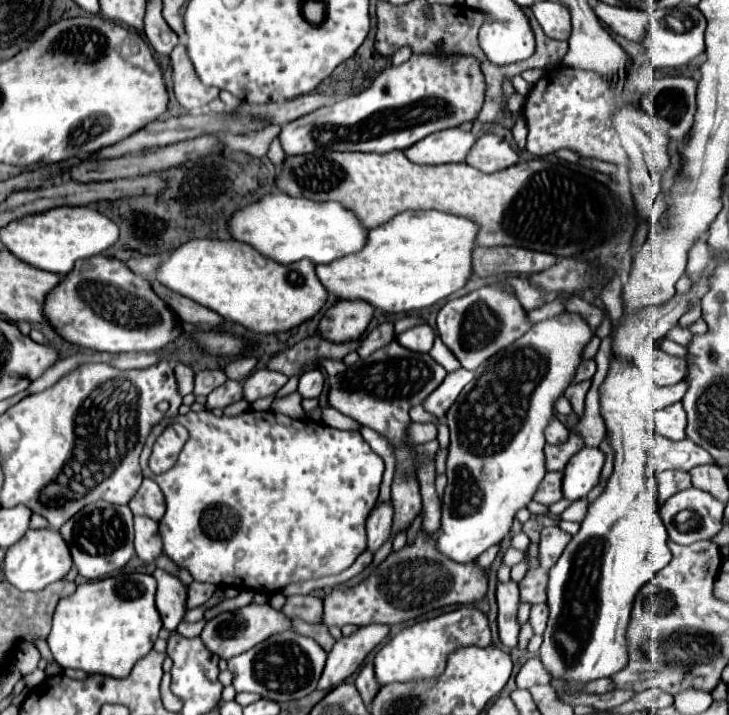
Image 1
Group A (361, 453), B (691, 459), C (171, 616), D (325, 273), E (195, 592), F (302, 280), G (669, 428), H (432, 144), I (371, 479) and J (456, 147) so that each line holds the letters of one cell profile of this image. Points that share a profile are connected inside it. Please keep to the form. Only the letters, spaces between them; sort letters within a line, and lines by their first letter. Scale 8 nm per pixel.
A I
B
C
D
E
F
G
H J

